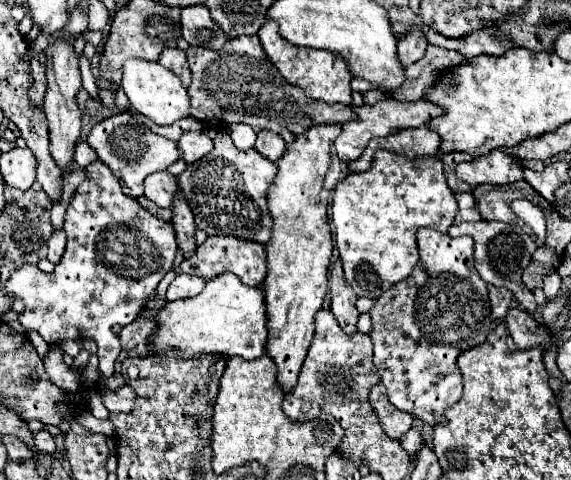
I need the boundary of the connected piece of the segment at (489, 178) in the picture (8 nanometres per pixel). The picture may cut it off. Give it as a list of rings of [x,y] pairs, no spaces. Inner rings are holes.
[[[497,148],[485,156],[473,158],[471,162],[461,162],[457,166],[457,178],[467,182],[471,188],[479,184],[503,186],[523,178],[523,162]]]

